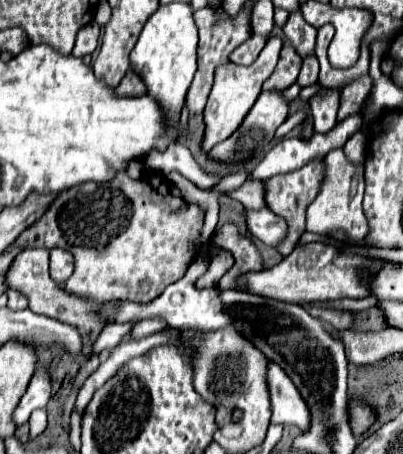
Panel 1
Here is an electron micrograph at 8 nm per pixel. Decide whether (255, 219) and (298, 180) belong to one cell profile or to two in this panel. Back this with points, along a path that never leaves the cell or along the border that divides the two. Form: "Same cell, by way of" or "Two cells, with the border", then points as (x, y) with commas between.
Two cells, with the border (267, 207), (272, 212), (274, 212), (276, 216), (283, 218), (287, 224), (286, 237), (275, 248)

